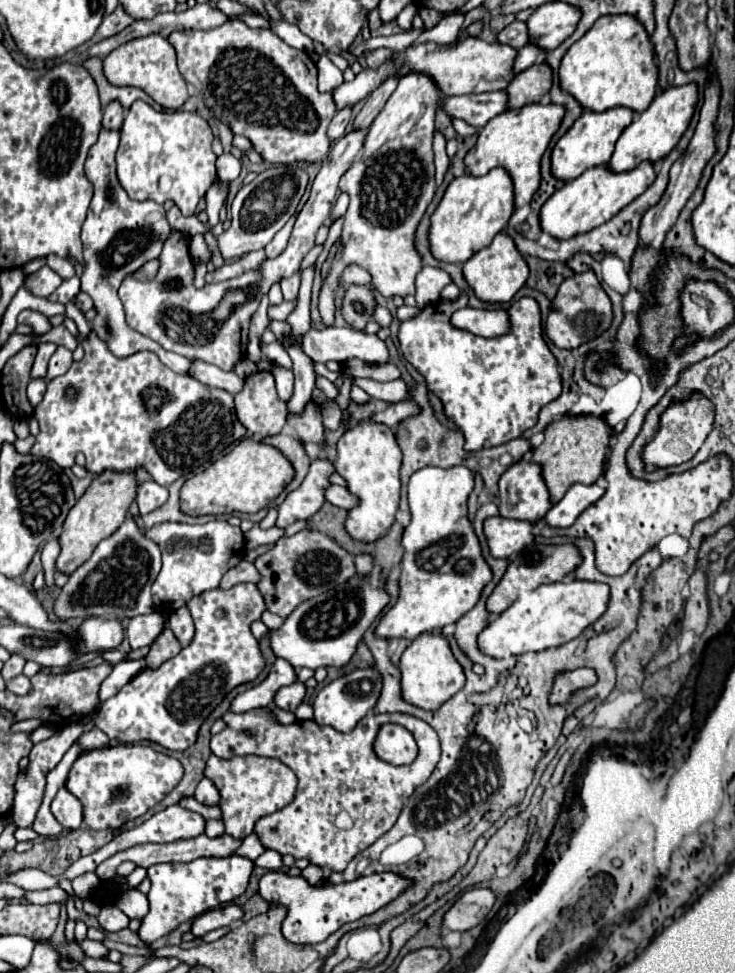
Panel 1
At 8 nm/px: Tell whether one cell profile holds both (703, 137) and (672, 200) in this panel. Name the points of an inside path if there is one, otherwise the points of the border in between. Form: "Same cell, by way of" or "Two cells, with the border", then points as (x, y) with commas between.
Same cell, by way of (686, 169)

